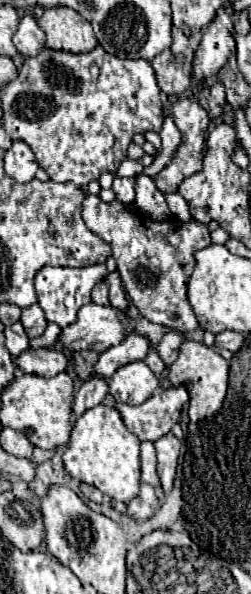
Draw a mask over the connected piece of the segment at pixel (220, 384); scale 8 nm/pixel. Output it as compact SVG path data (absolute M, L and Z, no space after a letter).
M186 341L180 347L178 359L170 365L168 379L172 385L188 385L188 393L190 393L188 417L194 423L208 415L214 415L222 407L222 401L226 397L226 387L228 387L228 361L224 361L224 357L216 349L206 347L204 343Z

